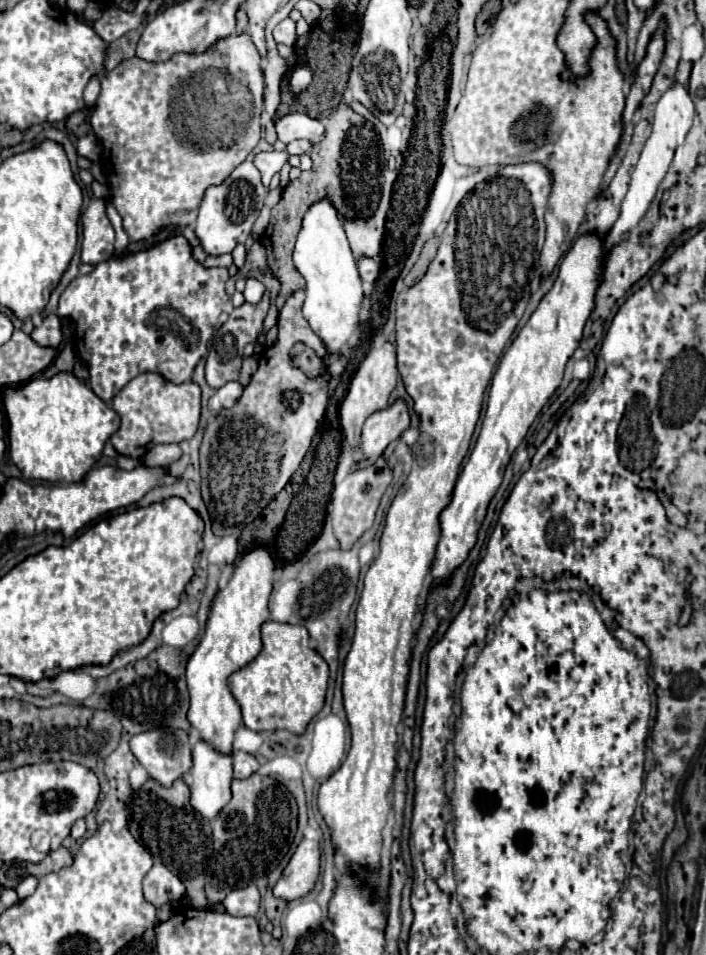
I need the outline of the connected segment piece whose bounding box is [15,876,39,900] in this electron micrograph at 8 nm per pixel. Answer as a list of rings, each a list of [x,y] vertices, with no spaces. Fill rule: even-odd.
[[[27,876],[15,890],[17,890],[17,894],[19,894],[19,898],[23,900],[23,898],[27,898],[27,896],[31,896],[33,892],[35,892],[35,888],[37,888],[37,878],[35,876]]]

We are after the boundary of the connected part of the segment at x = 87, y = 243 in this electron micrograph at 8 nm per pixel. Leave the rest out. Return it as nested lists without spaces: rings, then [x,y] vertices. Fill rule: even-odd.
[[[97,198],[81,216],[81,226],[83,226],[81,263],[95,266],[113,256],[115,232],[107,218],[105,208],[107,208],[107,198]]]

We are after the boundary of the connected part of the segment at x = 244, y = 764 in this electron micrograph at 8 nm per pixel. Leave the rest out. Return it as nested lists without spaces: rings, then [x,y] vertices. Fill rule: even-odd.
[[[235,752],[233,754],[233,778],[247,778],[259,770],[259,762],[253,754]]]

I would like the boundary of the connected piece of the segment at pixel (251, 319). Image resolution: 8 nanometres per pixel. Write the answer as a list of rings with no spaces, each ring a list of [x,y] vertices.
[[[265,290],[265,294],[263,294],[259,304],[245,302],[243,306],[233,308],[233,312],[229,314],[229,320],[217,330],[215,342],[213,342],[215,354],[209,354],[207,356],[207,364],[205,364],[205,378],[207,378],[207,384],[211,388],[221,388],[229,380],[237,380],[239,378],[241,360],[243,360],[243,348],[245,348],[245,344],[255,342],[257,336],[263,332],[263,320],[267,316],[267,308],[269,308],[269,292]]]

